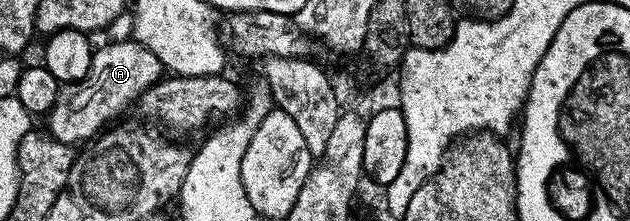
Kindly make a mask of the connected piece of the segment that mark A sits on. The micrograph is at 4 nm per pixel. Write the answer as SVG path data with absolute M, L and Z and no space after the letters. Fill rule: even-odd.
M126 39L107 44L104 48L96 47L91 54L89 74L75 83L64 83L60 87L54 106L45 116L46 131L54 140L72 146L90 141L112 123L110 120L114 116L121 115L130 104L132 107L148 88L159 83L165 69L157 54L136 44L134 39Z

